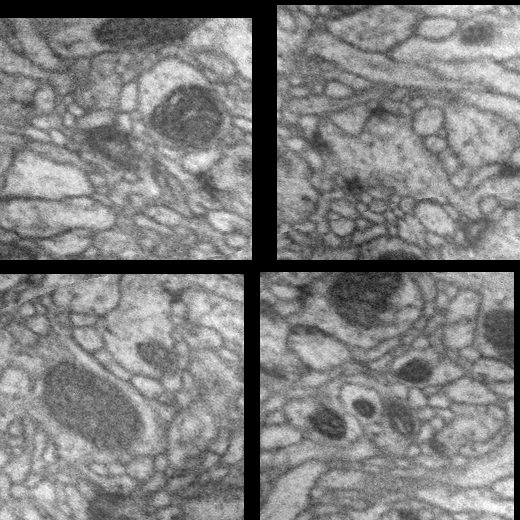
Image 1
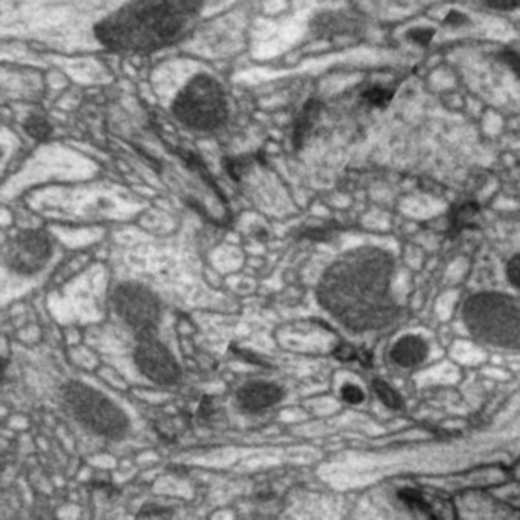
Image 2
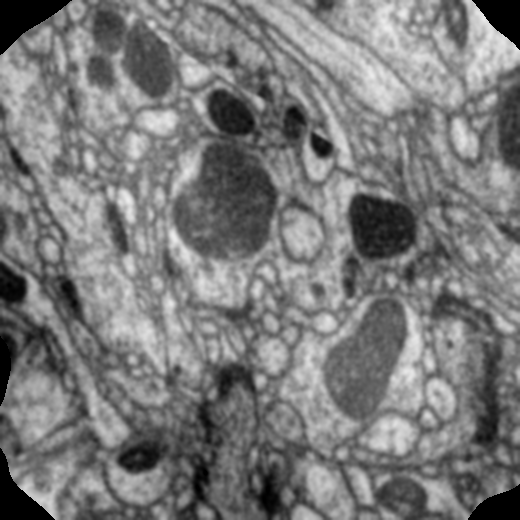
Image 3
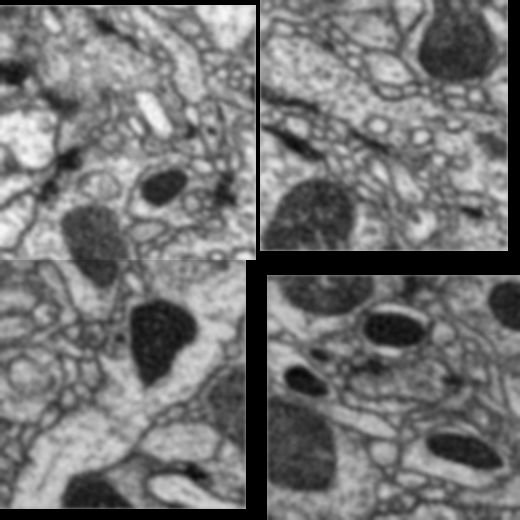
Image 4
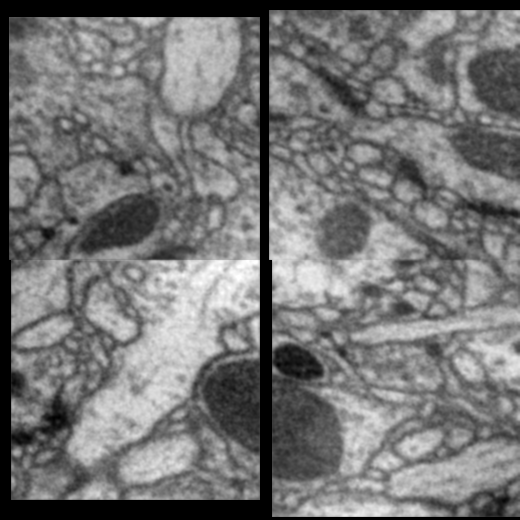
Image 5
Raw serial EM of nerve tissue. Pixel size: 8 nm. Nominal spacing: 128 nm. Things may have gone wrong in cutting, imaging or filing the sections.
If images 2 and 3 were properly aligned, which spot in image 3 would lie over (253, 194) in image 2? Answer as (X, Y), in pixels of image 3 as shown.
(193, 366)

